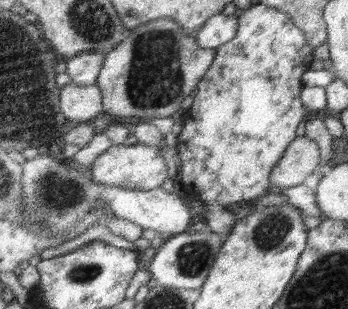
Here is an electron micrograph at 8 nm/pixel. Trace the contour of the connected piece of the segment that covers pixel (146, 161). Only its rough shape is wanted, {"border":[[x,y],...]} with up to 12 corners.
{"border":[[112,145],[87,172],[108,186],[144,190],[169,177],[159,148]]}

